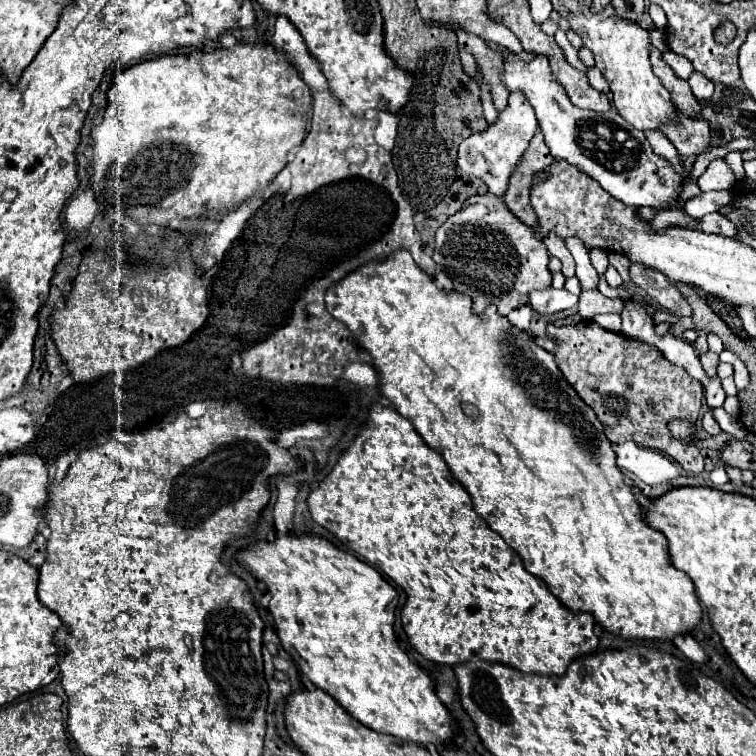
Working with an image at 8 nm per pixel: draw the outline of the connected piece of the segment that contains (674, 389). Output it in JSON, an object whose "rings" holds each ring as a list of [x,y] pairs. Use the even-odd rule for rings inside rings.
{"rings":[[[579,321],[567,327],[547,325],[547,337],[555,341],[553,355],[559,371],[597,413],[611,443],[635,441],[639,447],[665,453],[691,475],[703,471],[699,449],[691,443],[673,439],[667,427],[671,419],[697,423],[703,397],[703,385],[699,381],[685,369],[669,363],[655,347],[607,331],[595,321]]]}

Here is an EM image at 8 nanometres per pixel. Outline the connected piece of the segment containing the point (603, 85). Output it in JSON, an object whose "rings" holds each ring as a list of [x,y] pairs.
{"rings":[[[589,69],[589,71],[587,71],[587,79],[589,79],[589,83],[591,83],[595,89],[599,89],[599,91],[603,91],[603,93],[609,93],[609,85],[607,85],[605,77],[599,73],[599,69]]]}

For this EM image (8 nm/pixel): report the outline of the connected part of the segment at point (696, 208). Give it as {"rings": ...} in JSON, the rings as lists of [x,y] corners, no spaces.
{"rings":[[[711,191],[711,193],[701,193],[697,197],[691,197],[689,201],[685,201],[685,211],[693,217],[693,219],[701,219],[707,213],[713,213],[717,209],[721,209],[723,205],[733,201],[733,193],[731,191]]]}

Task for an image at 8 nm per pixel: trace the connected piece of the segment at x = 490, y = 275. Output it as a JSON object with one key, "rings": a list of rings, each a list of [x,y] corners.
{"rings":[[[493,193],[473,195],[469,197],[461,211],[449,217],[435,233],[435,251],[433,261],[447,273],[455,285],[455,291],[469,295],[473,299],[473,313],[483,313],[487,305],[495,305],[501,315],[527,305],[529,293],[533,289],[547,289],[551,287],[551,273],[547,269],[549,253],[541,239],[535,237],[533,229],[521,223],[505,205],[503,197],[495,197]]]}

